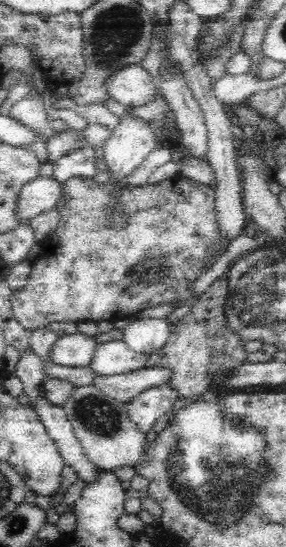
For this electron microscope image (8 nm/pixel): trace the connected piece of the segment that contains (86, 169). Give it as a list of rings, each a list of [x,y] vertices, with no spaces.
[[[88,145],[61,155],[57,160],[53,161],[53,176],[62,183],[72,176],[92,178],[98,172],[95,148]]]

